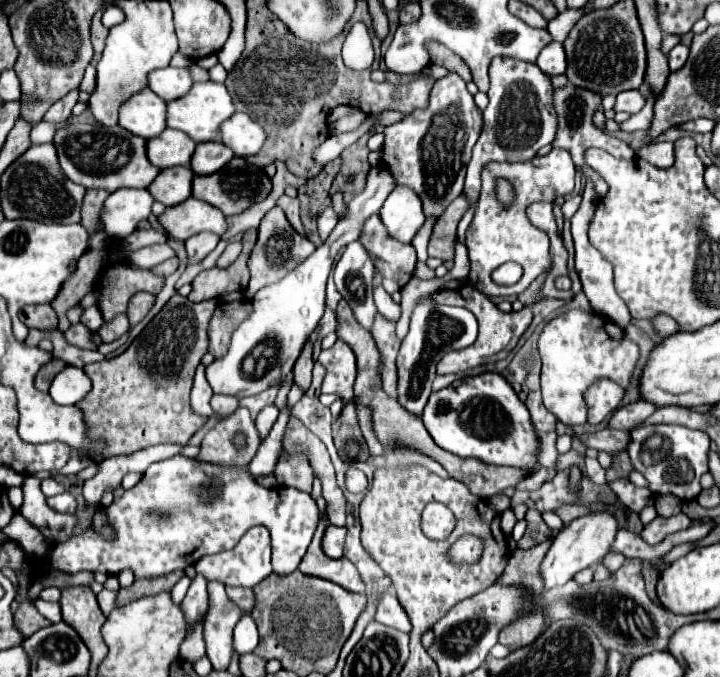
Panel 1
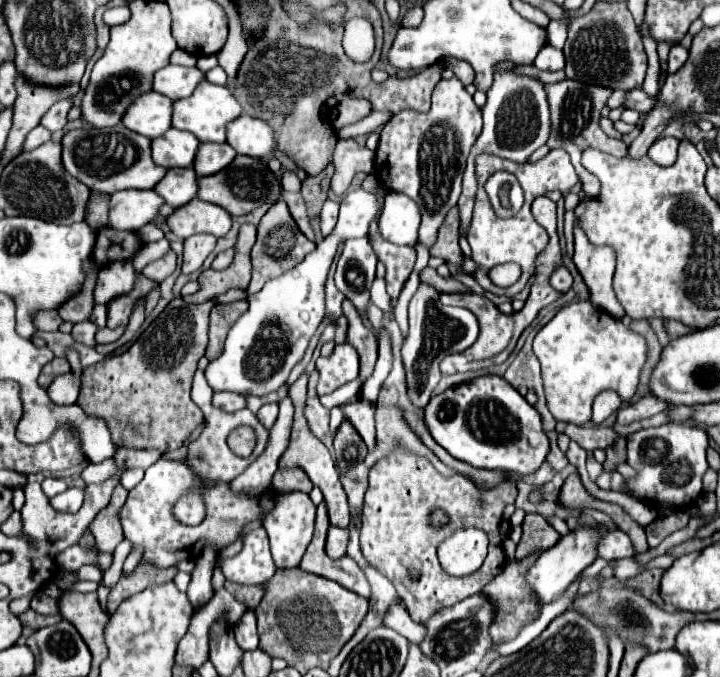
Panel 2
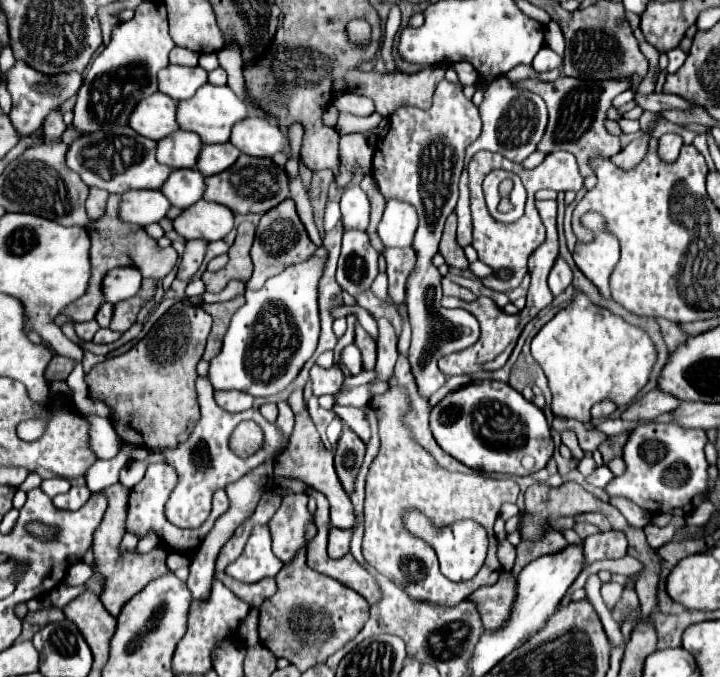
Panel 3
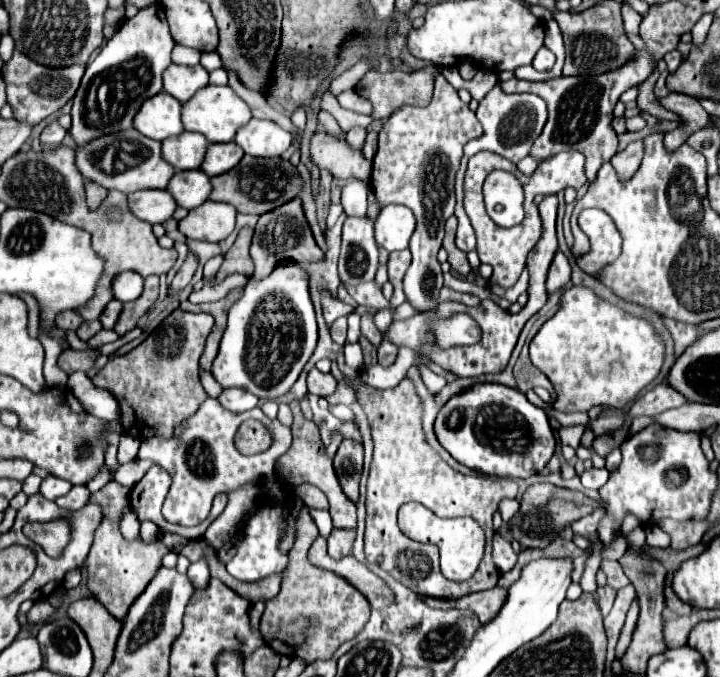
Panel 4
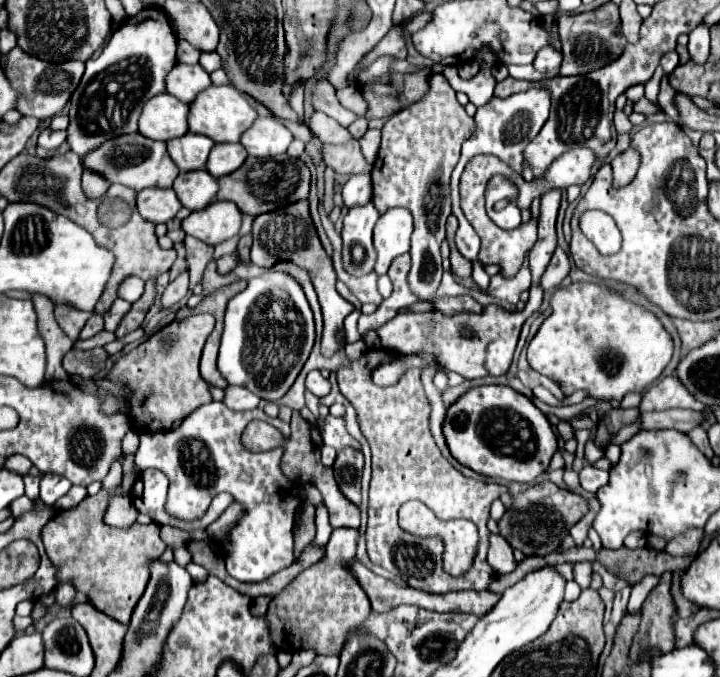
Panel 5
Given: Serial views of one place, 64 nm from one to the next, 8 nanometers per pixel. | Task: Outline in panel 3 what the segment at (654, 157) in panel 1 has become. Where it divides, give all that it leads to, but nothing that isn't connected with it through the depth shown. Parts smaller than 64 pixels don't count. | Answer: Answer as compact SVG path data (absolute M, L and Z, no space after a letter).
M664 134L660 138L660 144L658 144L658 154L664 156L664 160L676 160L682 144L684 144L682 136L678 136L678 134Z

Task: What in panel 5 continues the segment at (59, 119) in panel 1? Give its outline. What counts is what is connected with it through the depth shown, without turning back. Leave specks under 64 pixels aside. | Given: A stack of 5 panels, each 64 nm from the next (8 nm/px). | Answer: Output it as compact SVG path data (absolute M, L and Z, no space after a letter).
M44 130L38 138L38 146L40 148L46 148L46 150L56 150L62 142L66 140L66 132L60 130L60 132L52 132L52 130Z

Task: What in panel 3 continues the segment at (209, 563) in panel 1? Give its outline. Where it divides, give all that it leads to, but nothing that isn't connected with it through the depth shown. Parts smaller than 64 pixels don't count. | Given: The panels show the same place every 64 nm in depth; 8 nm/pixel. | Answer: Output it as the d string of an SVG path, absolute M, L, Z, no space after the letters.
M256 524L242 554L226 566L226 574L240 582L258 582L268 576L276 576L284 566L282 560L272 552L272 534L268 524Z

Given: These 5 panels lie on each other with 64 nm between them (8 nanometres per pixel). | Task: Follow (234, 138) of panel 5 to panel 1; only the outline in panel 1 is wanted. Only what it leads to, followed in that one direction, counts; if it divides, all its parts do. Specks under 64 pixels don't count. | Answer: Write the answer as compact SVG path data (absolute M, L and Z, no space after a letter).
M196 82L192 86L192 92L184 98L172 100L168 104L168 126L186 132L192 136L194 142L216 142L220 140L220 126L236 112L232 96L228 94L224 84L216 82Z

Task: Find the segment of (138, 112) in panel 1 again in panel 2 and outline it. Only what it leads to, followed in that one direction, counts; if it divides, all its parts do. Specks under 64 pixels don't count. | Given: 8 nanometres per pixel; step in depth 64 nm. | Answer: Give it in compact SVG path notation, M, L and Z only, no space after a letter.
M148 92L140 100L132 102L132 108L124 114L126 128L148 136L150 140L160 138L172 128L172 100L158 92Z

